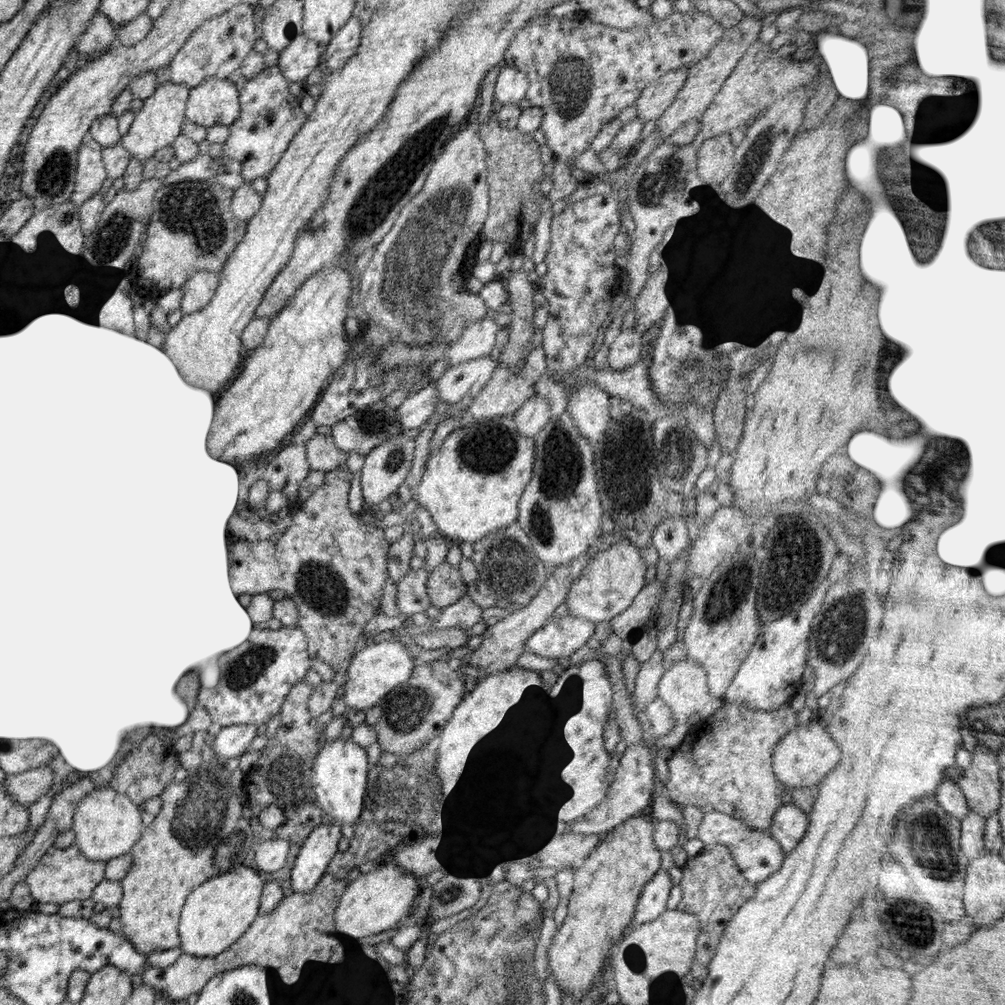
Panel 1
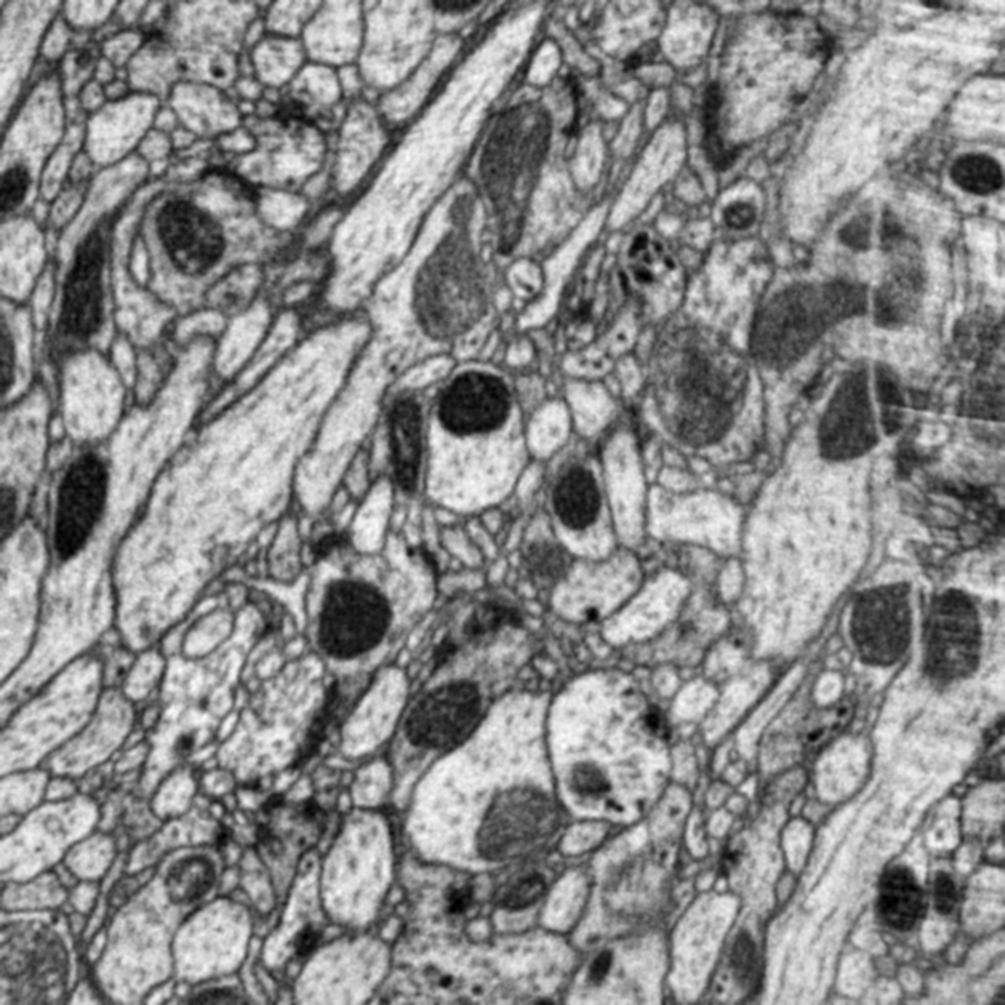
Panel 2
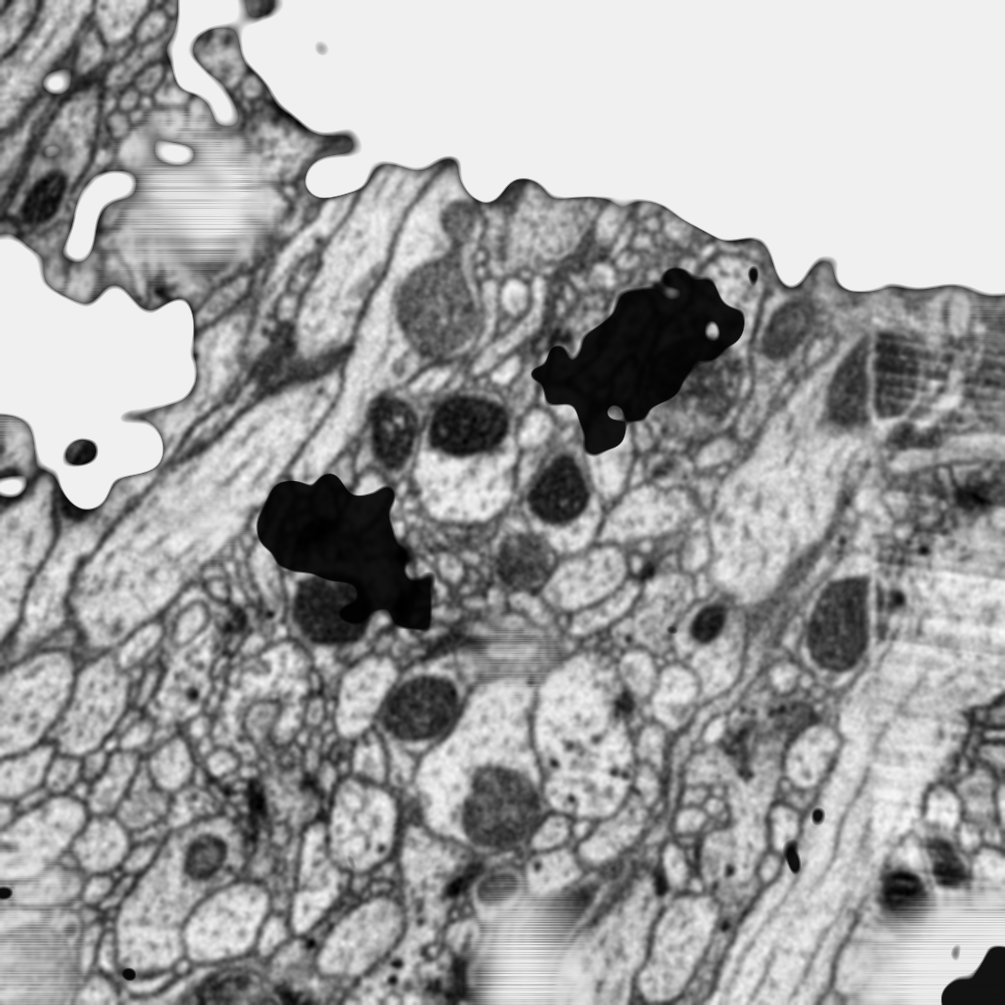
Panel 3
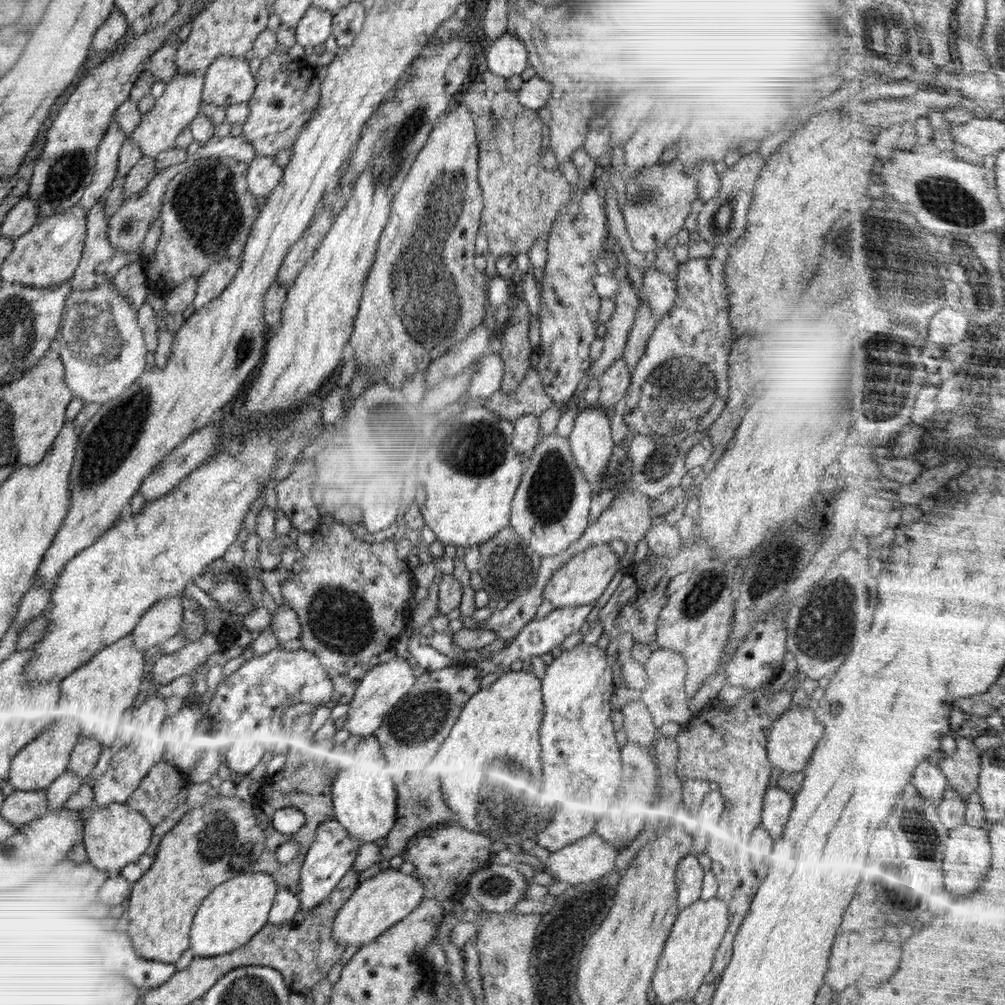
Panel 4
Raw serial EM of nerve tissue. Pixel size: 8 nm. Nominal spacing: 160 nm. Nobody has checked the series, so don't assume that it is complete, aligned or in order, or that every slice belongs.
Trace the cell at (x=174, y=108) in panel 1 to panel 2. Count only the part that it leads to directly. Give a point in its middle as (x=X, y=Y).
(x=114, y=131)

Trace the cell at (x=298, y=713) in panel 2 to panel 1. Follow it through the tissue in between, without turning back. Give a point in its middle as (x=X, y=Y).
(x=246, y=682)

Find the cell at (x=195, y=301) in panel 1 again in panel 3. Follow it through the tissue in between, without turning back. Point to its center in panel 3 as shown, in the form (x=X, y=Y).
(x=221, y=302)

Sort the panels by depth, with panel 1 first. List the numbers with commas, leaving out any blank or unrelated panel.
1, 4, 3, 2

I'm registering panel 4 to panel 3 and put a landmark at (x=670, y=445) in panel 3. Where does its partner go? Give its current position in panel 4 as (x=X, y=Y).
(x=658, y=454)

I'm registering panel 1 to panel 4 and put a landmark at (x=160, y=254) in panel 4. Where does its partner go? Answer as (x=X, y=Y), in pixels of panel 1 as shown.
(x=153, y=269)

